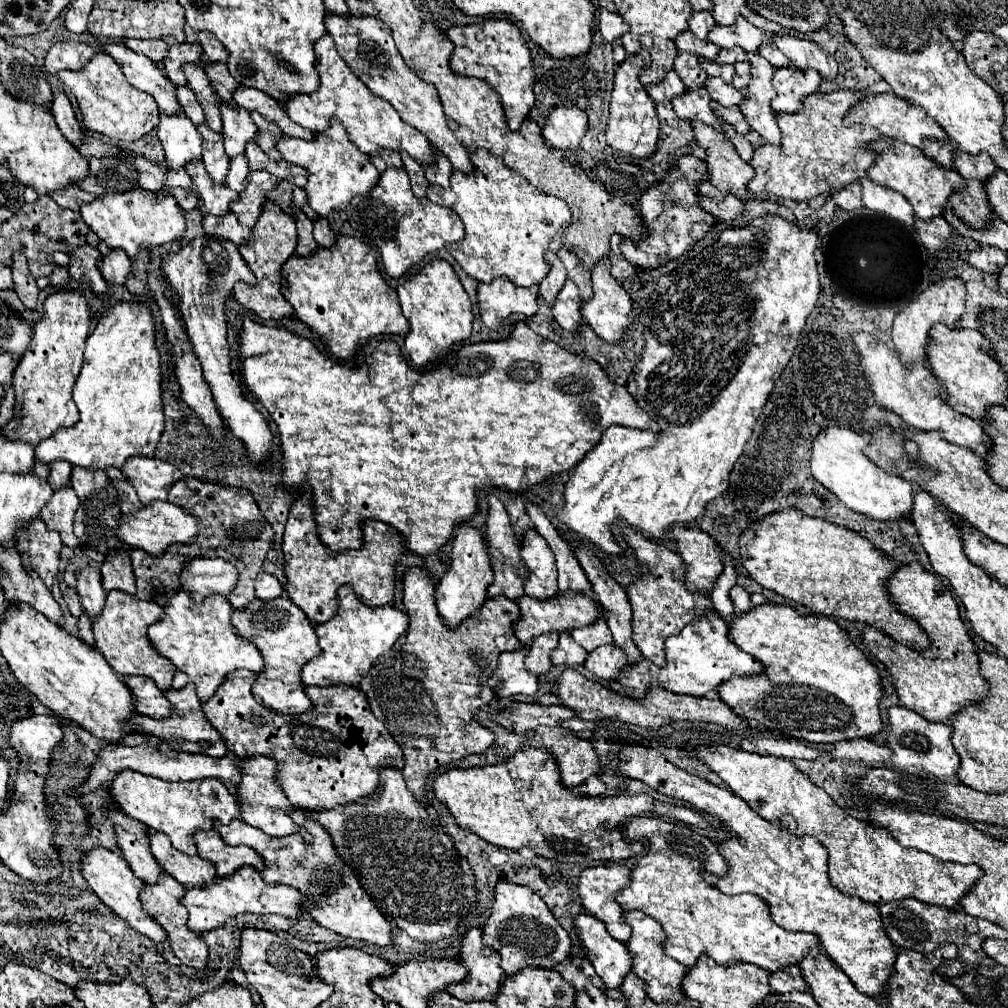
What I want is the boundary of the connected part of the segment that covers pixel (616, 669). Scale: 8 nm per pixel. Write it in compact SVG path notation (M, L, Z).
M607 644L607 648L597 648L589 654L585 660L585 668L599 680L617 680L627 664L627 658L619 648L613 648L613 644Z

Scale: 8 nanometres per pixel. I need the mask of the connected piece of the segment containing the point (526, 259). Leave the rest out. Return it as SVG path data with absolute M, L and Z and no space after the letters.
M473 152L471 160L477 168L475 172L453 172L451 188L429 186L427 190L431 202L455 210L465 224L465 238L449 244L447 252L477 282L489 284L499 276L507 276L513 284L523 288L539 284L551 268L545 258L549 242L565 224L571 224L569 206L533 188L523 176L515 174L501 158L489 152Z

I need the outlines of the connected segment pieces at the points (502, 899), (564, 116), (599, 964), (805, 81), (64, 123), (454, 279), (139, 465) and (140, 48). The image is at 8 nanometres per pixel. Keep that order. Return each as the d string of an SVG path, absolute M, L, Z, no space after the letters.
M499 880L495 886L495 904L483 926L483 942L501 954L501 968L507 976L515 976L525 966L555 968L571 954L571 938L547 904L531 888L505 880Z
M559 106L551 112L547 126L543 128L545 140L555 150L579 150L587 132L587 114L579 108Z
M581 914L575 920L577 934L585 946L587 958L593 964L599 978L609 988L621 988L623 978L633 972L633 954L623 942L609 936L605 924L595 916Z
M779 68L773 76L773 88L777 90L777 100L771 102L771 108L779 114L795 114L803 106L803 100L817 92L821 76L815 70L799 68Z
M53 90L53 116L55 116L55 122L59 126L59 130L63 132L63 136L75 146L75 144L83 144L83 130L73 114L73 108L71 108L71 102L69 98L63 94L63 90Z
M433 260L409 282L397 288L399 304L403 314L409 320L409 334L405 336L405 350L415 366L427 366L437 360L443 352L469 340L473 332L473 308L465 288L459 282L459 276L445 260Z
M157 458L127 460L121 468L129 482L135 486L139 500L149 506L153 500L167 500L175 482L175 468Z
M125 40L125 46L137 54L145 54L155 64L161 64L169 56L169 44L165 40Z

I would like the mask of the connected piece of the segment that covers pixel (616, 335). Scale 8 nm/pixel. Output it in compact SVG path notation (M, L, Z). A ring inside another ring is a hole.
M609 258L599 260L591 272L593 278L593 300L581 304L581 312L583 318L587 320L587 324L595 330L597 336L601 336L603 340L611 342L611 344L619 344L625 340L627 328L629 328L629 314L631 314L631 298L627 294L627 290L611 276L611 264Z

